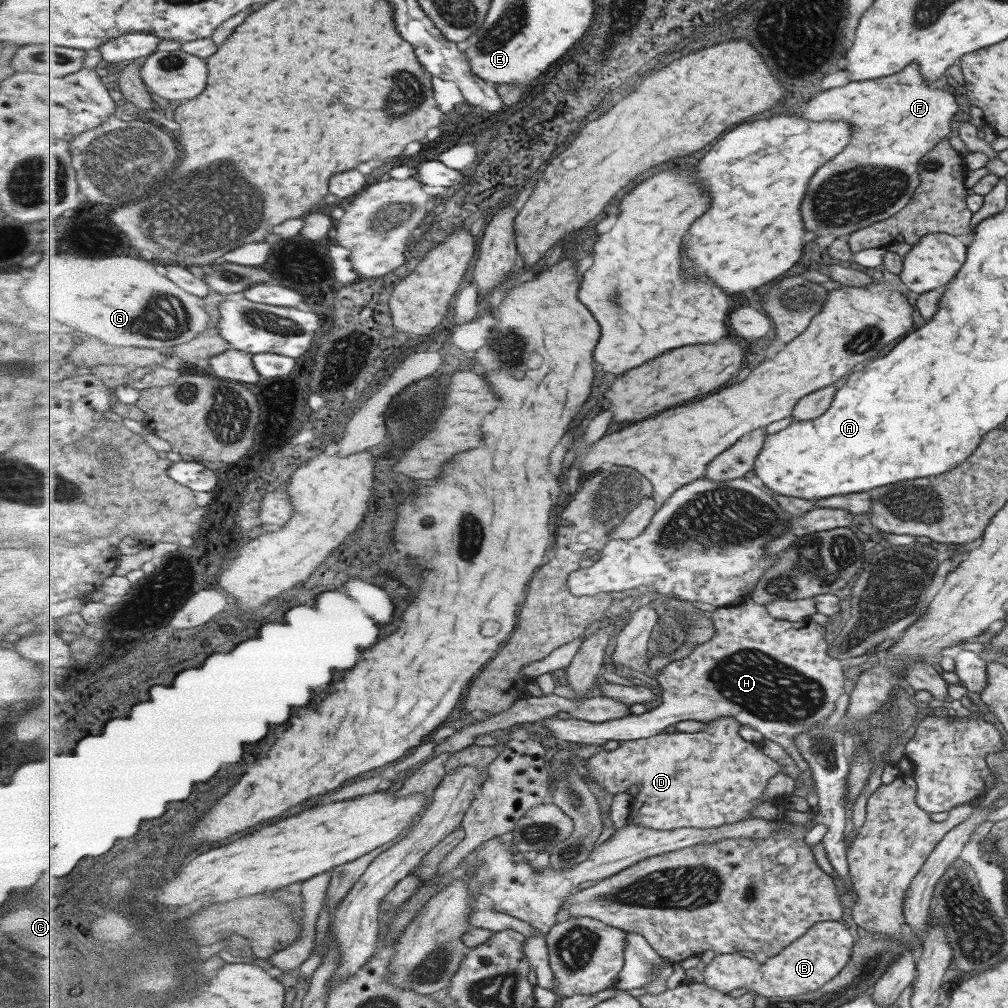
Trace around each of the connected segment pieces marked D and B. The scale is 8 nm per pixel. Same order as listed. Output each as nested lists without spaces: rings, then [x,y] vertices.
[[[729,715],[706,722],[706,727],[698,732],[663,732],[649,738],[620,741],[615,750],[603,750],[587,762],[589,778],[595,778],[595,782],[612,795],[627,793],[633,784],[638,784],[639,792],[631,803],[629,821],[645,828],[658,831],[682,828],[714,829],[744,821],[751,814],[751,810],[760,804],[755,800],[765,794],[769,780],[781,774],[783,769],[775,760],[761,752],[759,744],[747,742],[739,734],[741,725],[736,718]]]
[[[838,921],[816,922],[807,929],[807,932],[801,938],[790,944],[783,952],[763,963],[745,960],[739,953],[716,954],[713,960],[704,968],[704,983],[725,994],[729,994],[729,992],[733,992],[737,988],[746,988],[748,992],[755,996],[755,1000],[757,996],[771,998],[807,994],[831,981],[848,964],[851,957],[850,945],[852,939],[853,937],[845,925],[840,924]]]

